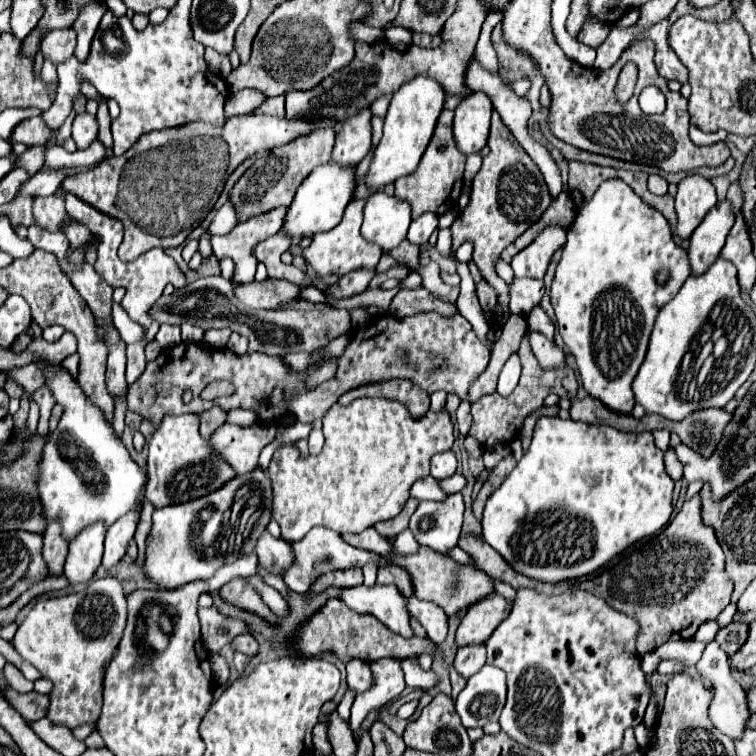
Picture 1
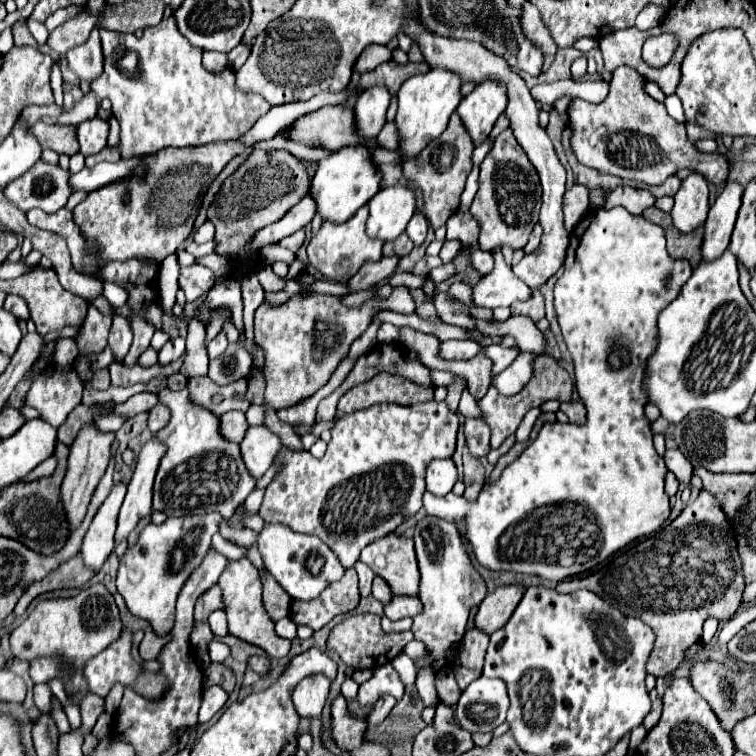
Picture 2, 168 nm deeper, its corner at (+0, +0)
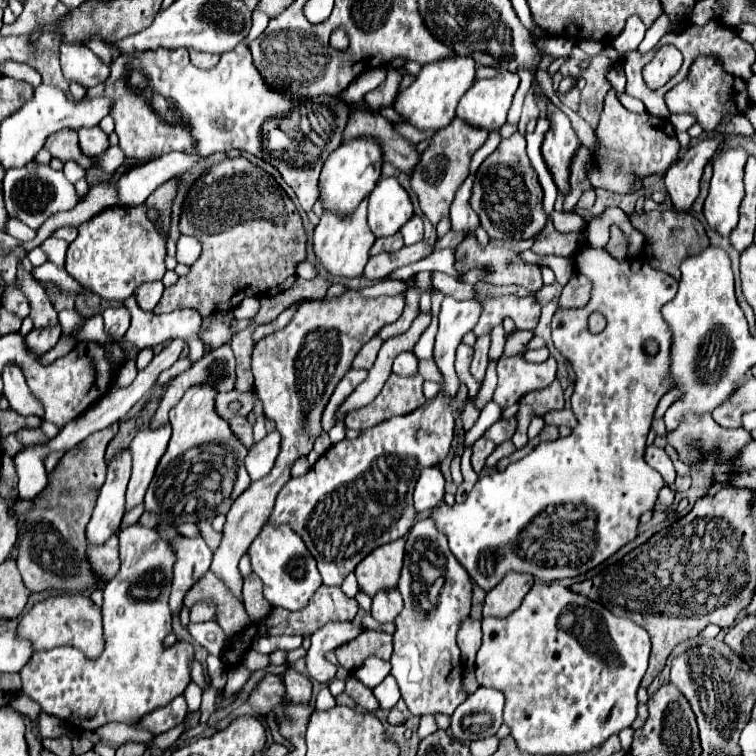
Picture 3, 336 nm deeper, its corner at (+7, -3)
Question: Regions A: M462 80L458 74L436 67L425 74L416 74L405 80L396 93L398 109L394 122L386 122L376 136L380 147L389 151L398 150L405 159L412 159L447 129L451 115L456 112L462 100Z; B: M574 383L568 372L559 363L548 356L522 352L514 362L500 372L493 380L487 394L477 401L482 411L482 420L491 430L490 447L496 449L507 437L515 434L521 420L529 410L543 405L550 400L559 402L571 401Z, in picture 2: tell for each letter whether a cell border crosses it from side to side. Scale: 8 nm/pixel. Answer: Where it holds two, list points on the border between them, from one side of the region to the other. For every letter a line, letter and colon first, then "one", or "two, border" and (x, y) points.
A: two, border (394, 121), (399, 135), (398, 149)
B: two, border (539, 356), (534, 362), (529, 381), (518, 392), (512, 395), (503, 395), (493, 384)

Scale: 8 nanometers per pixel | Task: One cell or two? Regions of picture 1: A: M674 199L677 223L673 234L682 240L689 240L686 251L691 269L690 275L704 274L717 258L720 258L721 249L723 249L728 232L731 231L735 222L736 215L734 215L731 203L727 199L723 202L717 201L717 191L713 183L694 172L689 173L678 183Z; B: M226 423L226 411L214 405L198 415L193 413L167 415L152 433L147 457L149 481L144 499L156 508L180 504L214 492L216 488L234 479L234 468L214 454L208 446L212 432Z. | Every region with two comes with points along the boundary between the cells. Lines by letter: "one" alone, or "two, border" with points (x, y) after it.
A: two, border (718, 202), (702, 218), (688, 239)
B: two, border (198, 414), (199, 434), (207, 439)

